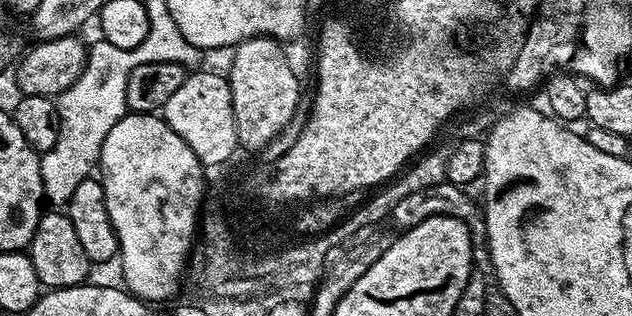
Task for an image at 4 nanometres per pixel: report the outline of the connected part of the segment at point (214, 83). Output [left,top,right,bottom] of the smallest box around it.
[161,71,239,165]

